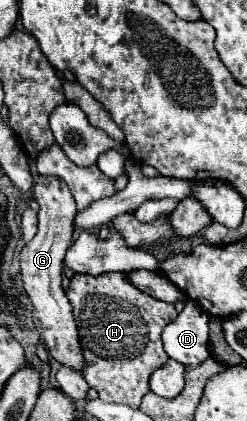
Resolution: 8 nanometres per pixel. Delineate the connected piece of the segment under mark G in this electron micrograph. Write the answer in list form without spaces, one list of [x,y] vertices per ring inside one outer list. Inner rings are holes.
[[[39,176],[33,186],[33,196],[39,202],[39,232],[37,236],[25,244],[21,250],[21,280],[27,296],[33,302],[33,322],[39,330],[39,336],[43,344],[47,346],[49,354],[61,362],[71,364],[73,368],[83,370],[83,358],[81,358],[81,344],[77,336],[77,326],[71,314],[71,302],[65,296],[63,284],[61,284],[61,272],[63,272],[63,256],[67,248],[71,246],[71,234],[73,234],[73,218],[75,218],[75,200],[67,188],[67,184],[61,178],[55,176]]]

